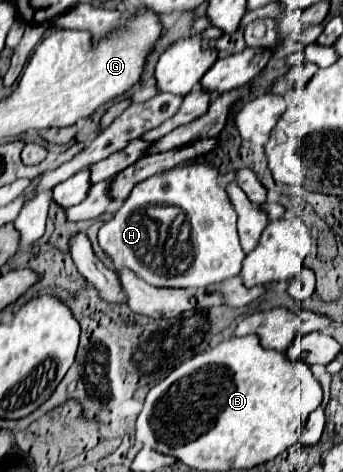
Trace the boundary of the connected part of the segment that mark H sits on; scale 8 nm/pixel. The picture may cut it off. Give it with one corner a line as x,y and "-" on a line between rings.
184,161
178,167
160,171
156,175
144,179
142,183
134,185
134,189
128,195
128,199
124,201
124,205
112,215
112,219
108,219
100,227
98,243
100,243
102,251
112,259
116,269
130,269
136,277
140,277
142,281
146,281
148,285
154,285
154,287
206,287
206,285
212,285
212,283
220,283
224,279
230,279
230,277
238,275
240,269
242,269
242,259
244,259
244,251
240,247
240,239
238,231
236,231
234,205
230,203
230,197
228,197
226,189
220,187
220,169
216,165
212,165
212,163
206,163
206,161

